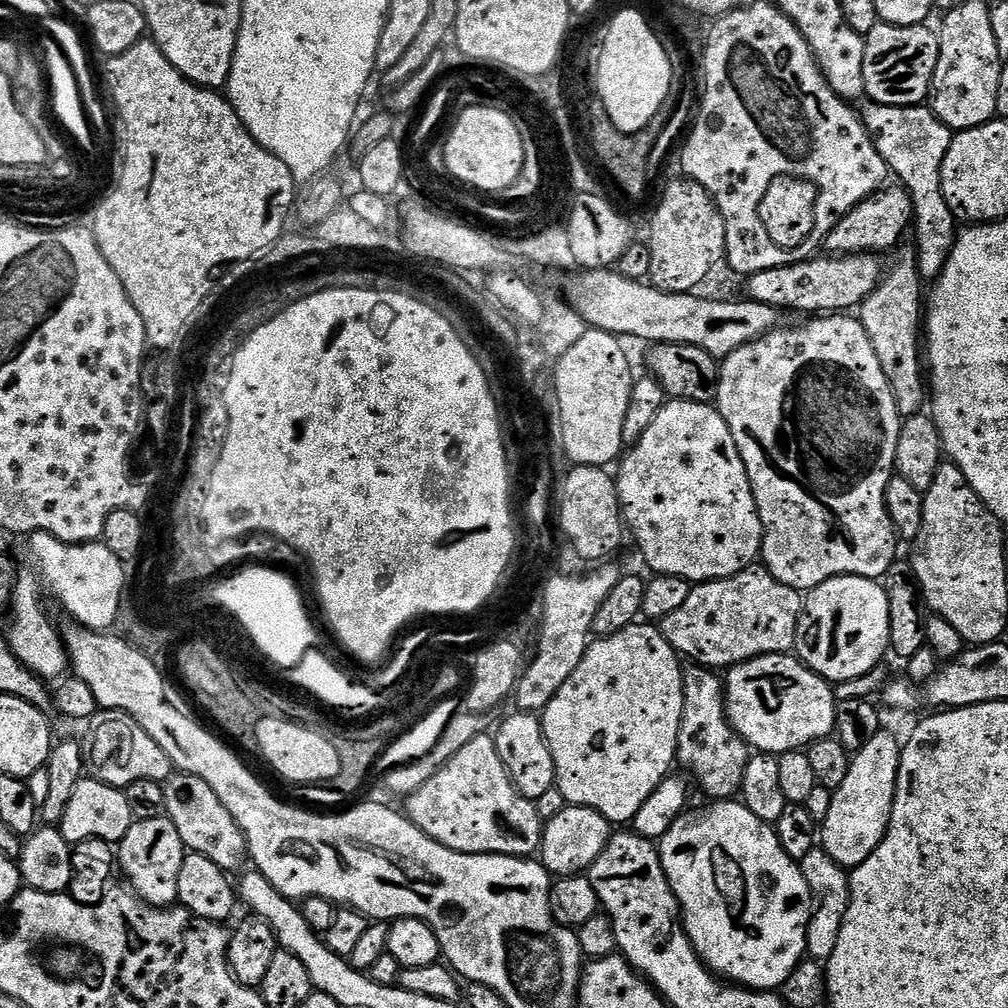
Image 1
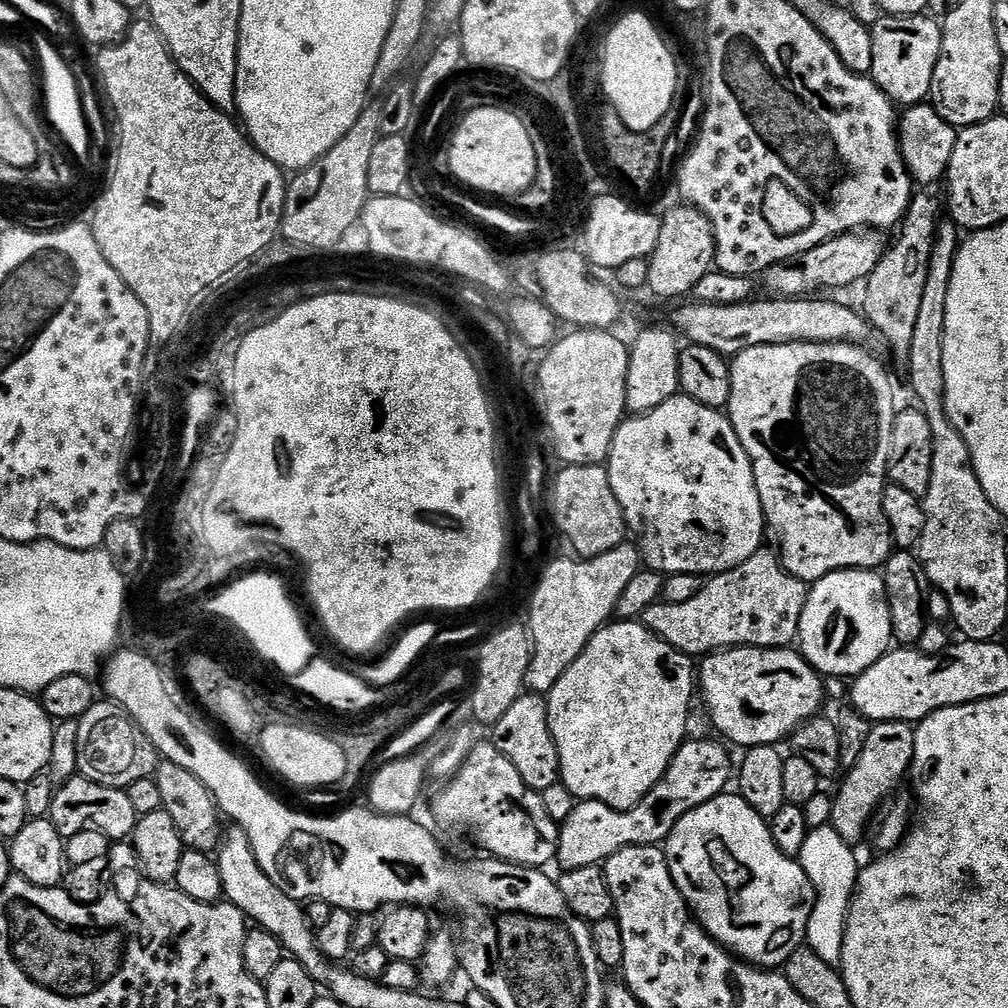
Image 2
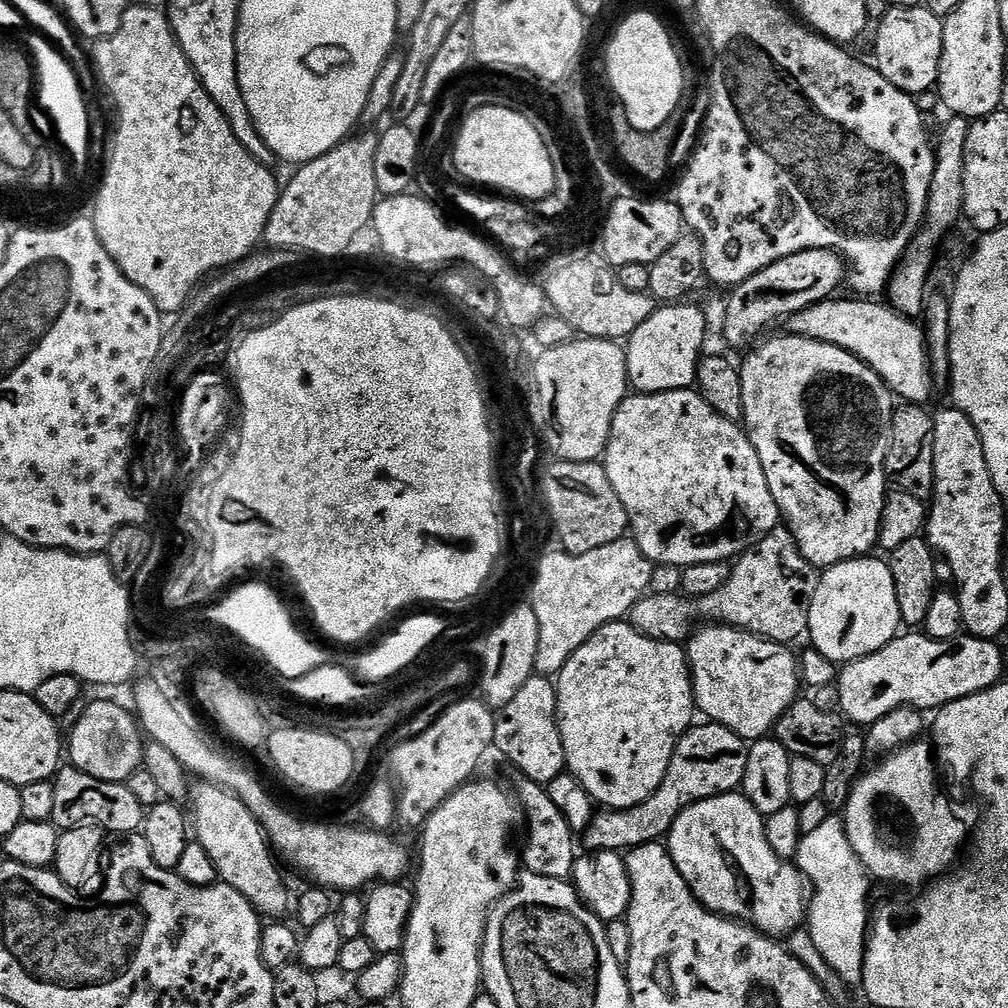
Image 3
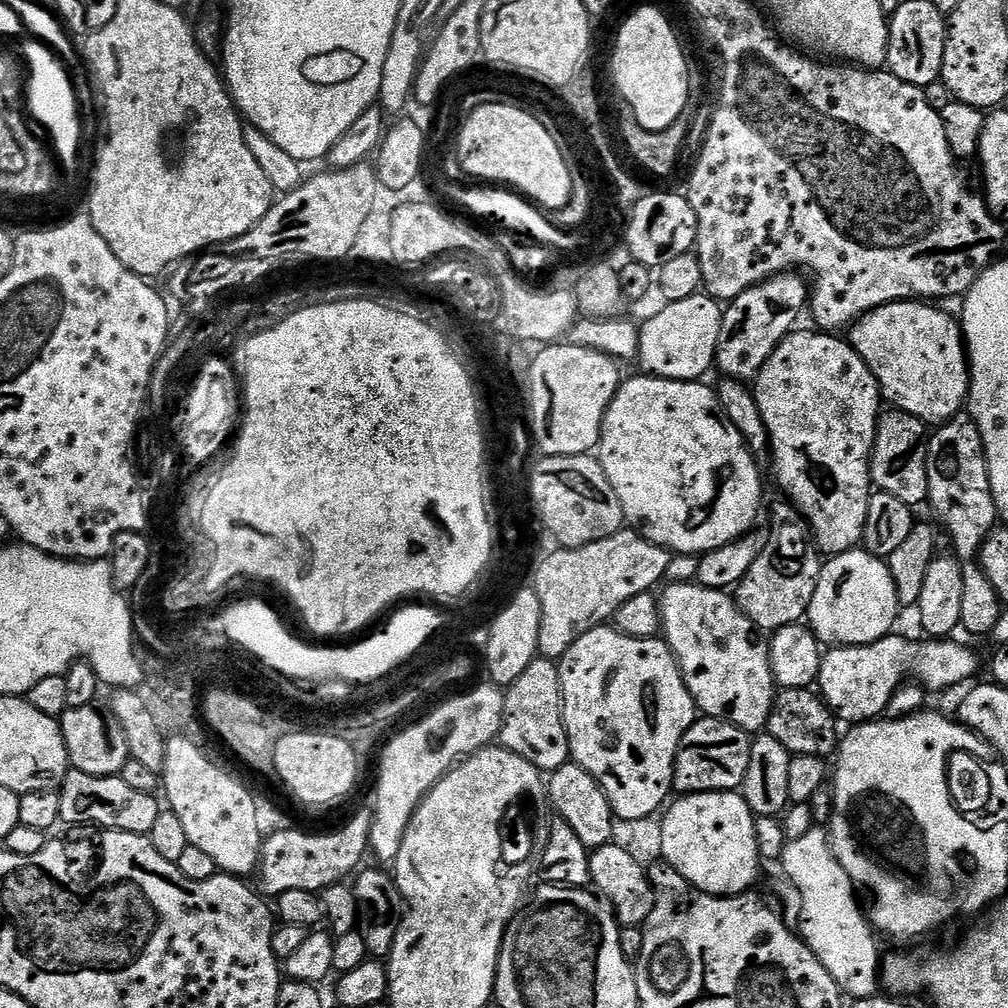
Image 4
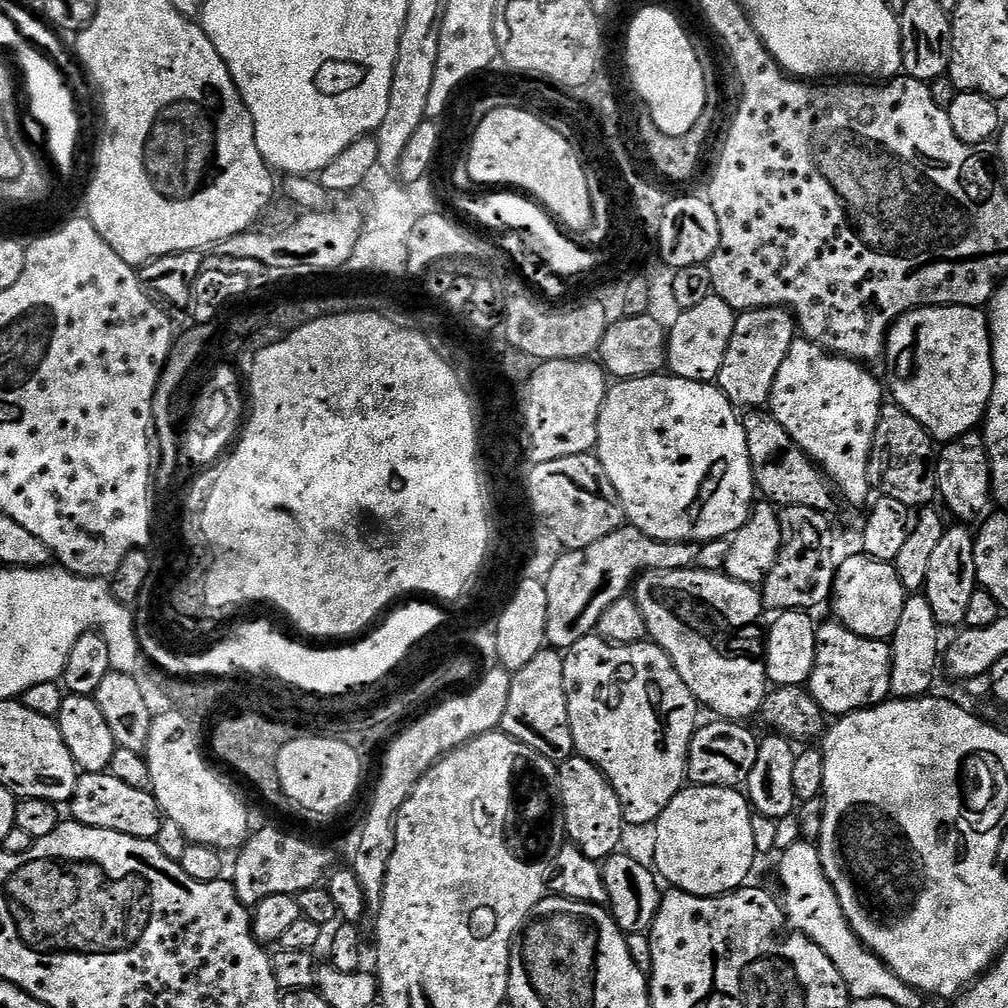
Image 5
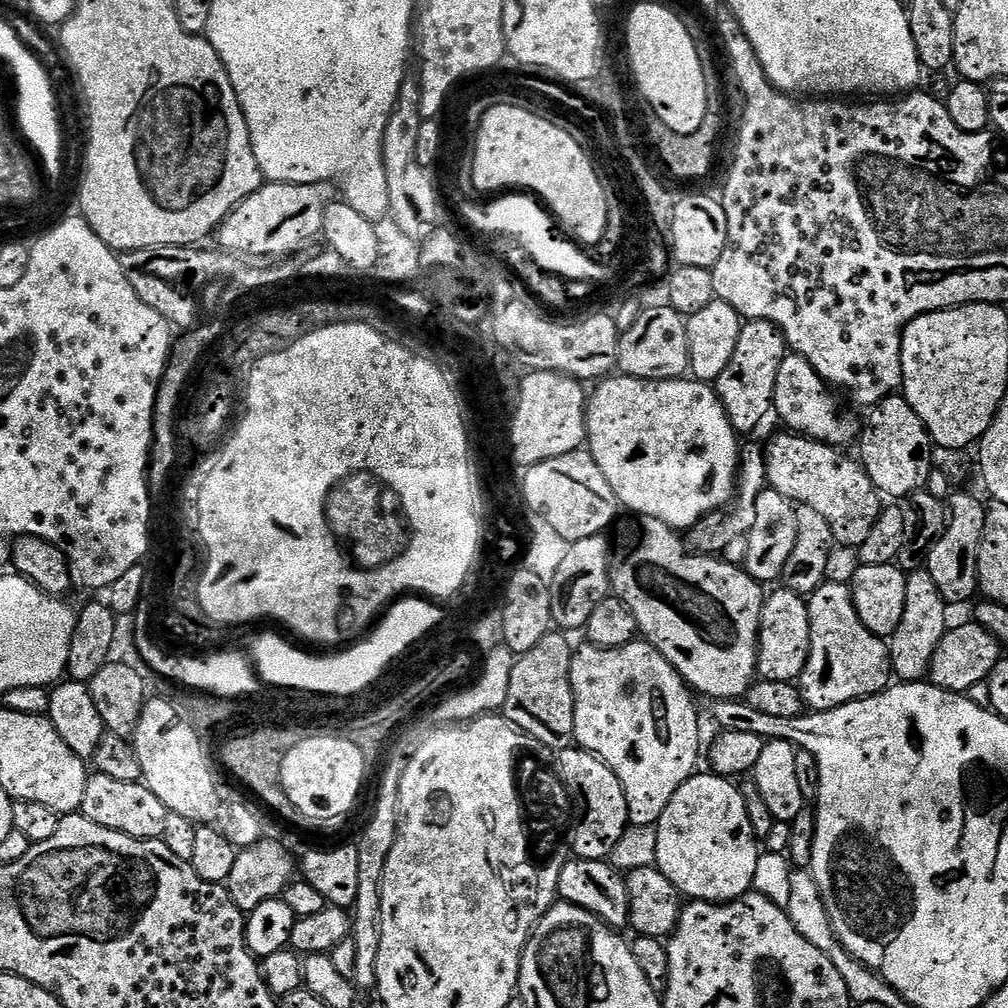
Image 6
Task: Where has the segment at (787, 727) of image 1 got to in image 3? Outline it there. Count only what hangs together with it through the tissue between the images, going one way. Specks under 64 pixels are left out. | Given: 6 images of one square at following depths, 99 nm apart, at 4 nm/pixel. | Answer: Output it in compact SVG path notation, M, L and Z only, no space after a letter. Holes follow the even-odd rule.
M715 622L704 626L704 629L693 631L686 644L688 667L692 673L692 695L697 709L705 712L707 719L714 724L721 724L746 742L767 737L775 729L778 718L798 699L802 681L797 657L792 656L791 647L775 644L763 636L752 632L743 632L741 628L730 628L727 624Z

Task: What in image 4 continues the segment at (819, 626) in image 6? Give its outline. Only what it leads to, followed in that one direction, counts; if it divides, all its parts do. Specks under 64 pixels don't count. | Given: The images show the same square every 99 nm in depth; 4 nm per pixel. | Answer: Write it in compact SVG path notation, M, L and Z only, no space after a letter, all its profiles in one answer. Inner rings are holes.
M897 634L884 636L873 644L862 646L832 646L823 653L820 661L820 678L818 692L829 710L836 715L837 721L848 726L867 724L869 720L877 719L887 709L890 698L905 683L906 678L919 682L925 689L940 692L943 688L956 688L964 684L979 668L982 660L976 657L972 648L959 644L956 638L928 638L925 644L911 644Z

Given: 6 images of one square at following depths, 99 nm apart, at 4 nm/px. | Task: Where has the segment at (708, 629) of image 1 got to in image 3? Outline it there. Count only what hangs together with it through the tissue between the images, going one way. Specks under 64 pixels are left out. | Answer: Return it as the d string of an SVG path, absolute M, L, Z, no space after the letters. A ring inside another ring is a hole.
M777 526L770 534L766 534L756 544L753 544L743 556L731 565L726 582L714 590L714 594L706 594L706 598L693 600L680 594L645 594L635 604L630 613L630 623L641 634L651 640L670 640L684 642L694 631L692 623L696 620L696 612L704 622L727 624L730 628L741 628L743 632L752 632L755 636L763 636L775 644L785 646L795 645L799 636L803 637L808 630L808 611L810 602L816 593L818 583L817 569L802 558L792 531L786 526Z

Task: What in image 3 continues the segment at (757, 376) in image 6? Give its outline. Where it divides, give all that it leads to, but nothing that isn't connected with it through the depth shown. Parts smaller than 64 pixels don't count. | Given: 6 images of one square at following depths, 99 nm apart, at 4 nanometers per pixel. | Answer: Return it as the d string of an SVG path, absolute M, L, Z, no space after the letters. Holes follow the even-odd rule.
M829 248L795 252L766 266L766 270L758 270L758 274L731 289L729 296L732 297L724 308L725 342L732 348L751 349L765 335L763 332L774 327L779 320L780 323L786 322L803 308L835 297L843 280L845 283L846 261L840 253Z

